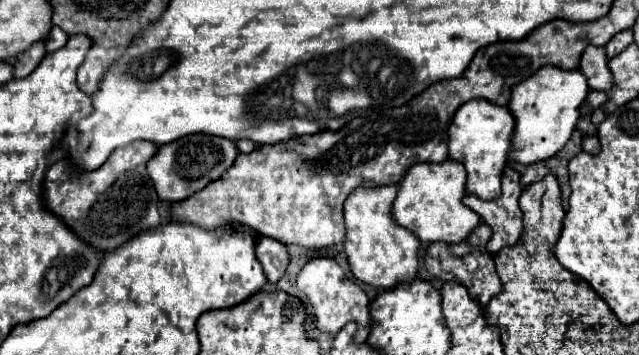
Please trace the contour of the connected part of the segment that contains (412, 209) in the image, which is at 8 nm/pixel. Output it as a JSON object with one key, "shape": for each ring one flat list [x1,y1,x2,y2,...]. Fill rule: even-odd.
{"shape":[[446,159,444,163,416,163,400,181,392,215,402,227,416,233,422,243,462,243,464,237,468,237,470,231,480,225,480,217,462,203,466,195,464,183,464,165,456,163,454,159]]}

